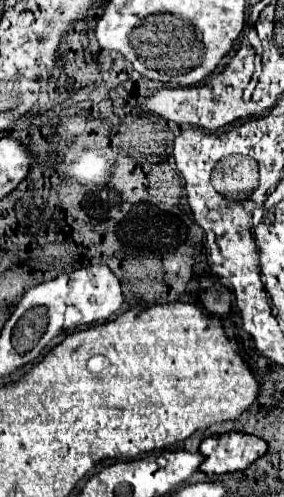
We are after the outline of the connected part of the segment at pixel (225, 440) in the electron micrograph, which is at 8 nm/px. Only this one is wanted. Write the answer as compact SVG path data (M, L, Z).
M226 432L208 436L200 444L200 454L204 454L204 462L200 466L206 474L226 474L236 470L246 470L258 458L268 452L266 440L242 434L242 432Z

